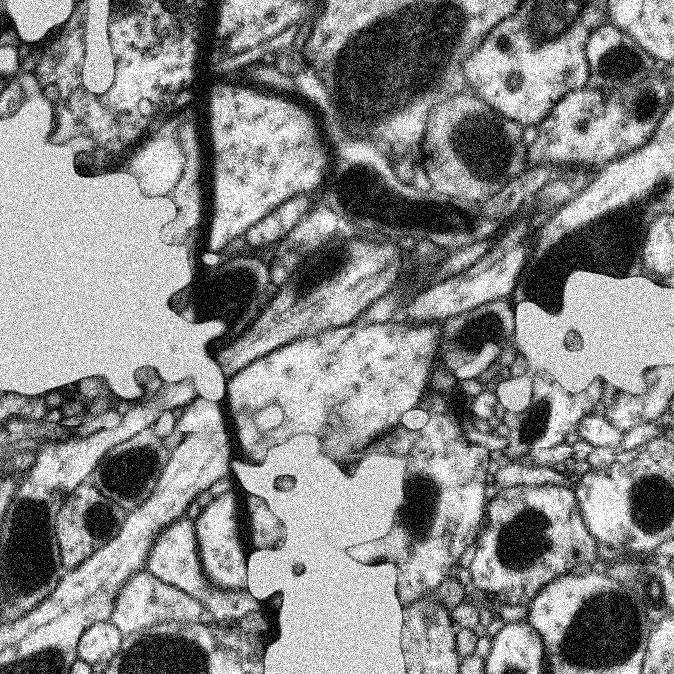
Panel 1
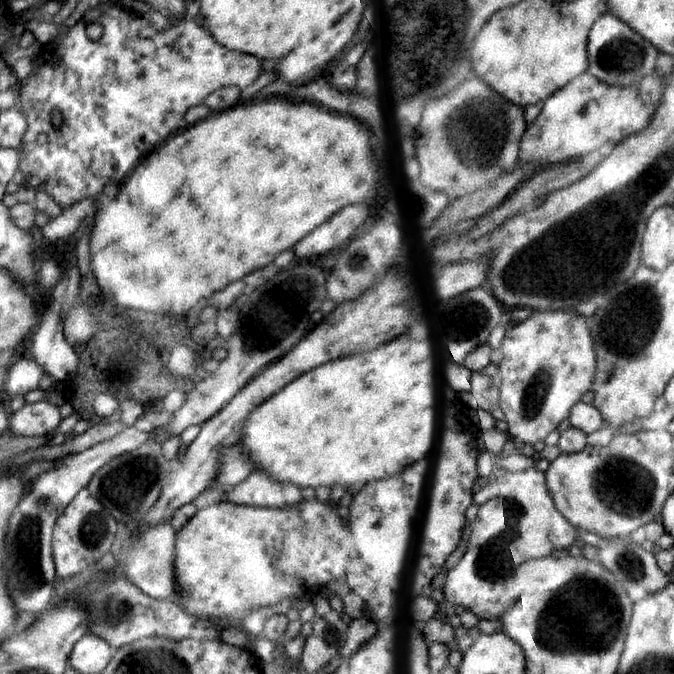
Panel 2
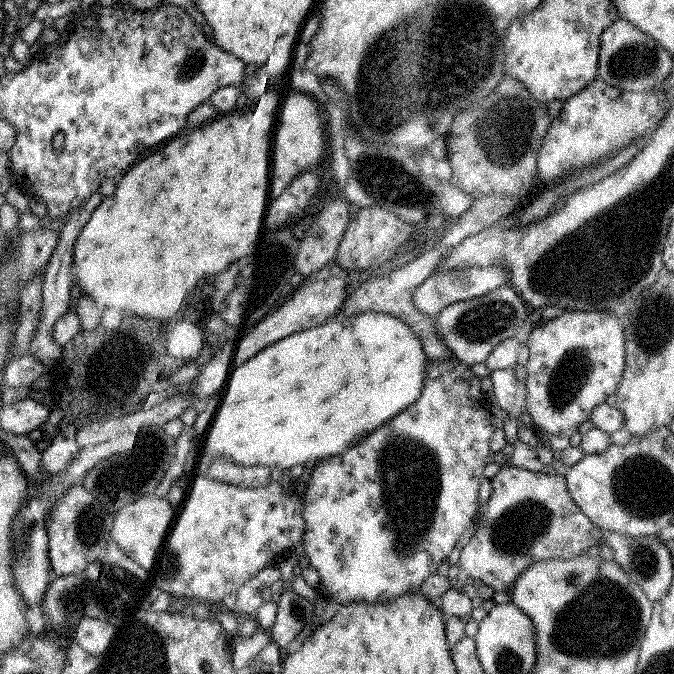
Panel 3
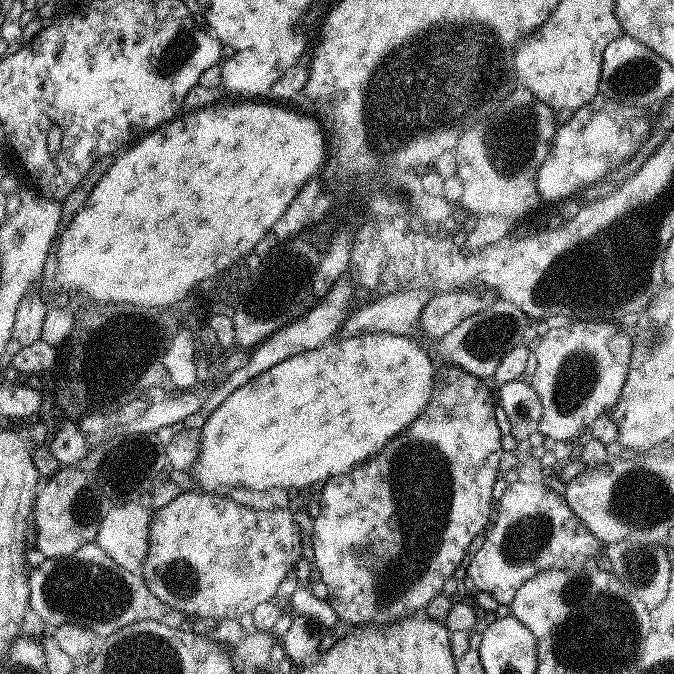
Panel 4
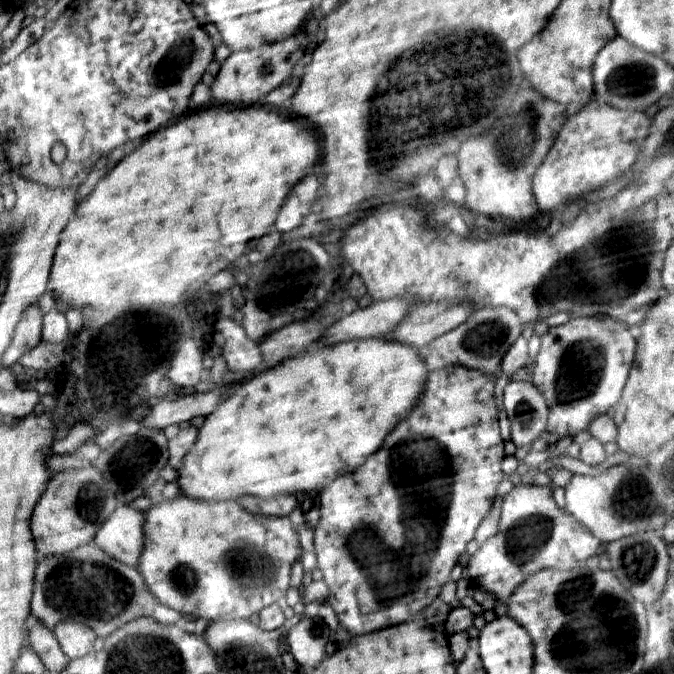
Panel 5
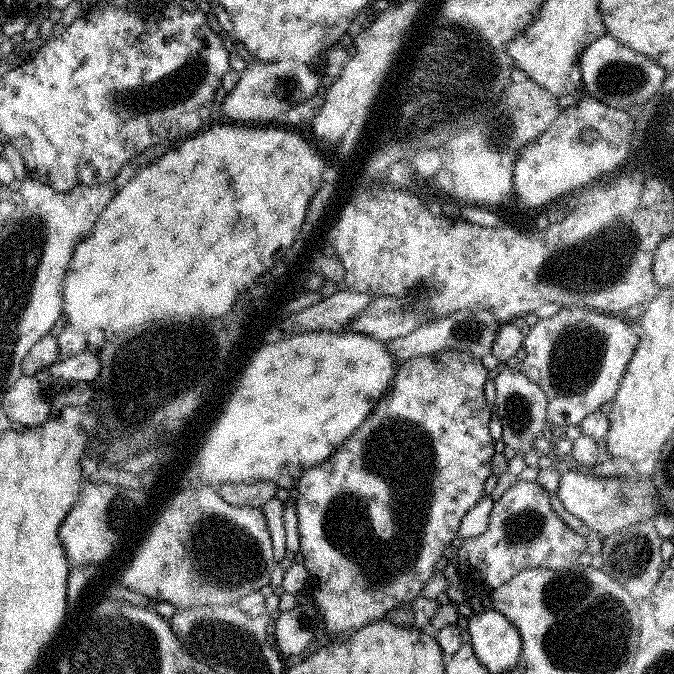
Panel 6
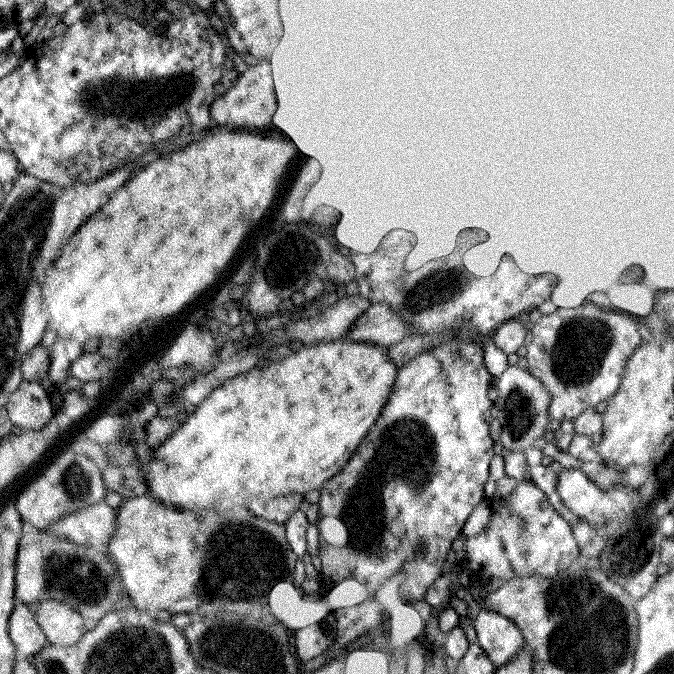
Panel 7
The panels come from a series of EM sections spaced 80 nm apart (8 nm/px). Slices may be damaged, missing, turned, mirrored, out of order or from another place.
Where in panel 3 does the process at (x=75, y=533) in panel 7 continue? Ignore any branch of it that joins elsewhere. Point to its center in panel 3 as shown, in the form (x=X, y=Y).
(x=143, y=530)

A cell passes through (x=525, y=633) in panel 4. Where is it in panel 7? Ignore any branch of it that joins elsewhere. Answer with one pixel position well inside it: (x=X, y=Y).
(x=502, y=641)

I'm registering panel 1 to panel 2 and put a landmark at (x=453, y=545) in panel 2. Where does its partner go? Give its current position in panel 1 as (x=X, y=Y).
(x=475, y=532)

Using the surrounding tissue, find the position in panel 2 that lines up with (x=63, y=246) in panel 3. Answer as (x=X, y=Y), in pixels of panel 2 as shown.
(x=73, y=246)

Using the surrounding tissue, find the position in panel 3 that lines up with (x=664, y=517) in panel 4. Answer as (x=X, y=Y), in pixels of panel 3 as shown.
(x=664, y=506)

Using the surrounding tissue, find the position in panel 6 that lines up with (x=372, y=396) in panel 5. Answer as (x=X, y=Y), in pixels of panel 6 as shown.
(x=349, y=383)

